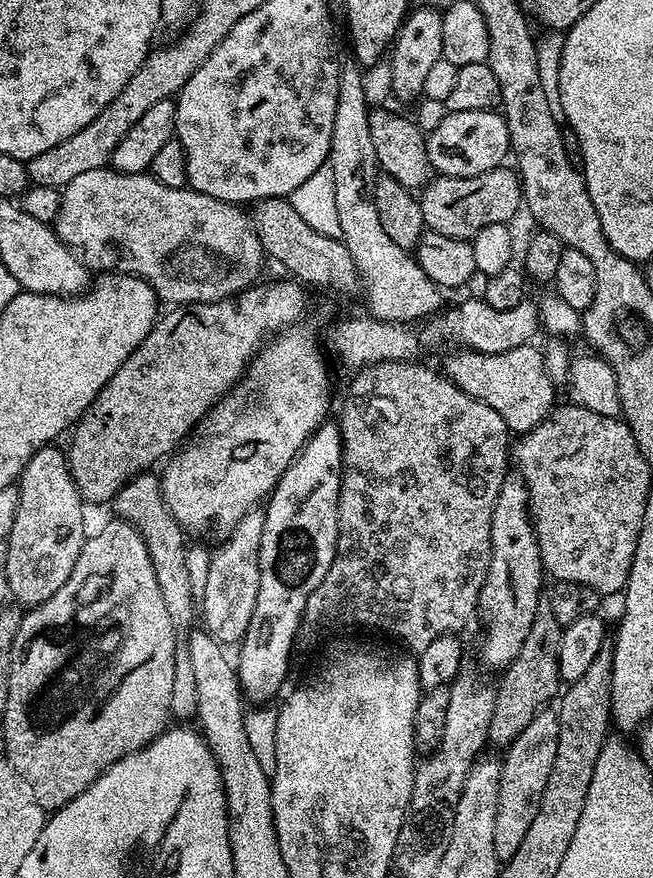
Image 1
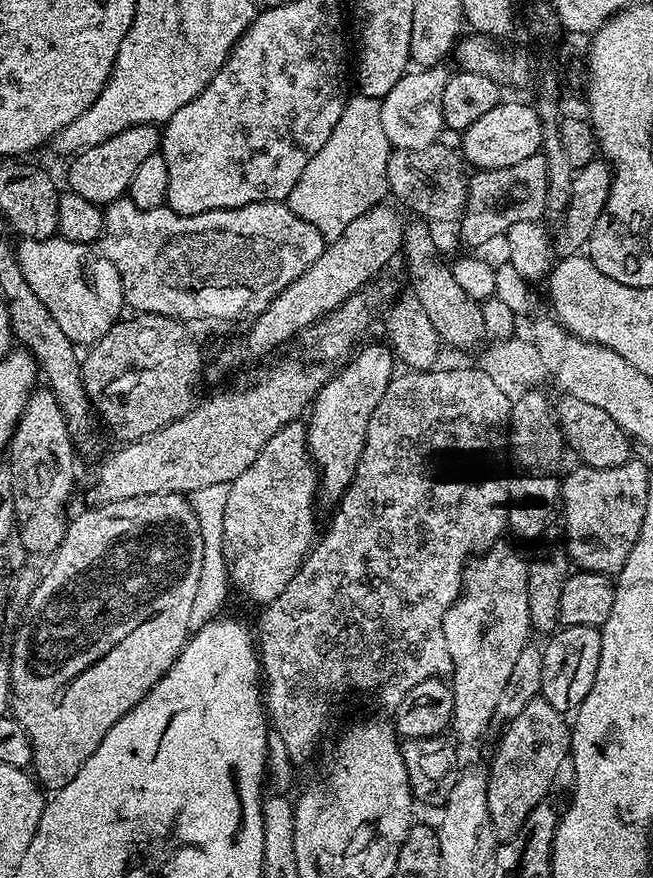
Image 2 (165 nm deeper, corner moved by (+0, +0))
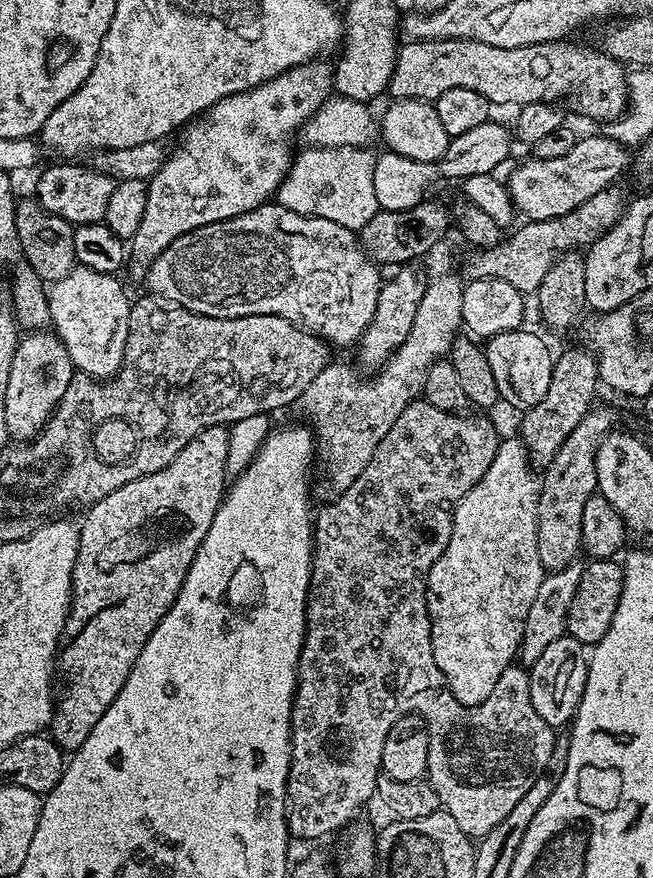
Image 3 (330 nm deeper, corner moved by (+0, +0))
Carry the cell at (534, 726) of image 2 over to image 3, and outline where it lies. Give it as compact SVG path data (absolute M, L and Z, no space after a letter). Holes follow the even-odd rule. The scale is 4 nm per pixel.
M421 398L415 400L410 406L406 406L406 410L402 410L402 414L398 414L398 422L394 422L394 426L390 426L390 434L386 434L386 438L382 438L382 442L378 442L378 450L374 450L374 458L370 458L370 462L366 462L366 470L362 470L362 474L358 474L358 478L354 478L352 485L339 493L335 497L333 504L328 504L324 509L317 511L314 516L314 539L312 541L312 577L308 583L308 605L306 606L306 630L304 631L304 645L300 651L300 661L296 667L296 693L292 699L292 749L290 750L290 770L288 771L288 835L300 840L320 840L323 836L328 836L331 832L342 827L356 811L359 810L360 804L364 804L368 799L377 795L376 782L380 779L382 773L380 771L380 751L382 750L382 742L386 742L386 734L388 733L388 725L390 723L391 714L415 714L423 716L425 724L428 726L428 771L426 779L432 788L438 794L443 811L450 814L450 818L454 818L454 822L458 822L458 826L462 826L462 830L466 835L473 838L484 836L490 830L494 830L494 826L498 826L502 822L502 818L506 818L506 814L510 814L510 810L514 810L515 804L522 799L522 794L526 794L526 790L530 790L530 786L534 786L534 782L538 779L538 774L542 774L542 770L546 766L546 762L550 758L550 754L554 750L554 742L556 741L556 732L541 716L538 710L534 710L534 702L530 702L530 682L528 681L528 672L523 667L513 666L508 668L502 678L498 678L498 686L494 686L494 694L490 694L490 698L486 698L486 702L482 702L478 706L466 706L462 702L458 702L458 698L454 698L454 694L450 694L446 678L442 674L442 670L438 670L438 662L434 662L434 654L432 653L432 643L430 642L430 626L432 623L428 620L428 603L426 602L426 579L430 566L434 566L434 562L442 554L442 550L446 550L446 542L450 542L450 530L452 529L452 511L456 509L456 503L466 495L469 490L482 478L482 474L486 474L486 470L490 470L490 462L494 462L494 454L498 450L502 436L496 433L496 428L487 420L487 415L476 414L480 416L468 416L469 414L461 414L458 412L447 412L440 410L438 406L428 403L427 400Z

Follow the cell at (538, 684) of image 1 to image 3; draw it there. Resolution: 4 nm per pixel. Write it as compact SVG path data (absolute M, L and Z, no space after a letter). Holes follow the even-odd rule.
M589 408L582 422L574 426L570 438L558 446L558 454L554 454L547 468L543 469L540 497L536 503L536 537L538 558L545 573L562 570L577 559L576 555L581 555L582 510L586 510L586 502L598 492L596 445L613 431L615 420L615 414L608 408Z

